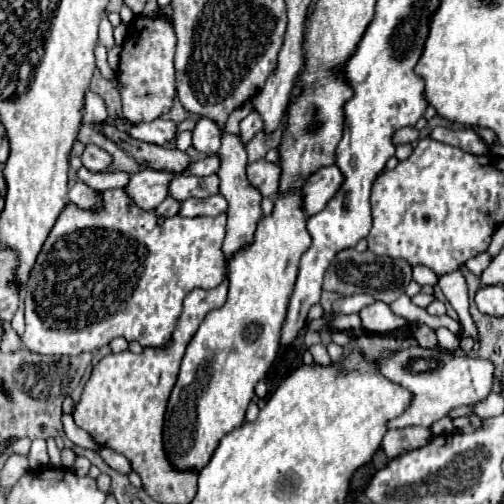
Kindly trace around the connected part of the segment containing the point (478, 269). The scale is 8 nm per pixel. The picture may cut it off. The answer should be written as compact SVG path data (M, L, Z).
M484 252L484 254L478 254L478 256L474 256L474 258L470 258L464 266L472 272L472 274L482 274L484 270L486 270L486 266L488 266L488 262L490 262L490 258L488 258L488 254Z

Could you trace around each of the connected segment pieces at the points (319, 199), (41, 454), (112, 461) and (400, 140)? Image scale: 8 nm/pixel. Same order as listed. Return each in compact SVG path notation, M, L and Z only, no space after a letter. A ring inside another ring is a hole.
M336 166L320 168L302 184L302 208L306 216L318 214L342 184L342 172Z
M34 440L32 442L32 450L28 454L30 460L30 468L46 468L50 464L48 460L48 452L46 452L46 442L44 440Z
M102 448L102 450L100 450L100 456L102 456L102 458L106 460L106 464L108 464L110 468L114 468L116 472L120 472L120 474L130 474L130 472L132 472L130 462L128 462L122 454L118 454L118 452L110 450L110 448Z
M400 128L396 134L394 134L394 144L414 144L418 140L418 130L416 128Z

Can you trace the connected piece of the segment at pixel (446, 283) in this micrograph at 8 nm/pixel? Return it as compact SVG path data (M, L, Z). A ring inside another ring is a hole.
M456 270L452 274L444 274L444 276L440 276L438 284L440 284L440 290L446 296L446 300L458 312L458 318L460 318L462 328L464 328L464 336L476 338L478 332L476 332L476 324L468 312L468 292L466 292L466 282L464 282L462 272Z

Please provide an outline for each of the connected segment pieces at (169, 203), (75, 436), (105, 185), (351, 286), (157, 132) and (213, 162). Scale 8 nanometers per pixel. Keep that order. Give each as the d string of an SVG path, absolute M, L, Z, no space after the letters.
M166 198L154 212L158 212L158 224L162 224L162 220L166 216L176 216L180 210L180 202L174 200L174 198Z
M64 416L62 422L64 422L64 432L66 432L66 436L68 436L76 446L88 448L88 450L94 450L94 452L102 448L102 446L98 446L98 444L94 442L94 438L92 438L88 432L84 432L82 428L78 428L78 426L74 424L72 416Z
M84 166L76 174L82 182L86 182L90 188L94 188L98 192L112 190L112 188L124 188L130 178L128 172L120 172L120 170L116 170L116 172L90 172Z
M346 248L342 252L336 254L336 258L332 262L340 262L340 278L338 278L338 264L330 264L326 274L324 274L324 290L330 292L338 292L342 296L352 296L352 294L372 294L376 300L382 300L386 304L394 302L400 294L404 294L406 286L410 284L412 276L410 276L410 264L406 264L406 260L394 260L388 256L380 256L380 266L378 266L378 258L366 250L364 254L356 252L354 248Z
M164 118L146 122L140 126L130 126L126 120L122 120L122 126L126 126L126 130L132 138L150 142L150 144L158 144L158 146L168 146L168 142L176 136L176 130L178 130L178 122L164 120Z
M212 154L200 162L192 162L186 170L186 174L194 174L194 176L210 176L210 174L216 174L220 168L220 156L218 154Z

